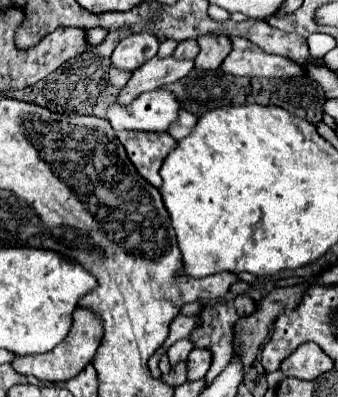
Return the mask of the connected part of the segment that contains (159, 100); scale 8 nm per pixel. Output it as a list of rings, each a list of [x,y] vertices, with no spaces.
[[[160,88],[144,92],[126,108],[110,104],[106,118],[110,120],[116,132],[120,130],[168,132],[168,128],[178,120],[178,114],[180,114],[180,102],[176,100],[176,96]]]

